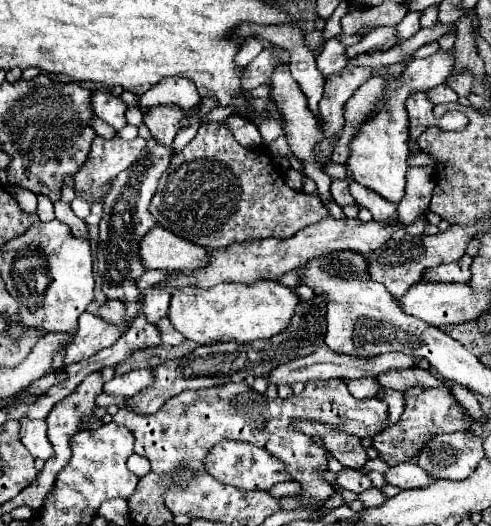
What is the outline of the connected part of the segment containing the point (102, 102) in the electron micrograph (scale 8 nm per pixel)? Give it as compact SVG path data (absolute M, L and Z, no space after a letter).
M106 88L94 90L94 94L92 94L92 110L100 120L108 122L116 132L126 126L126 118L124 118L126 104L122 100L118 100L116 96L112 96L110 90L106 90Z

